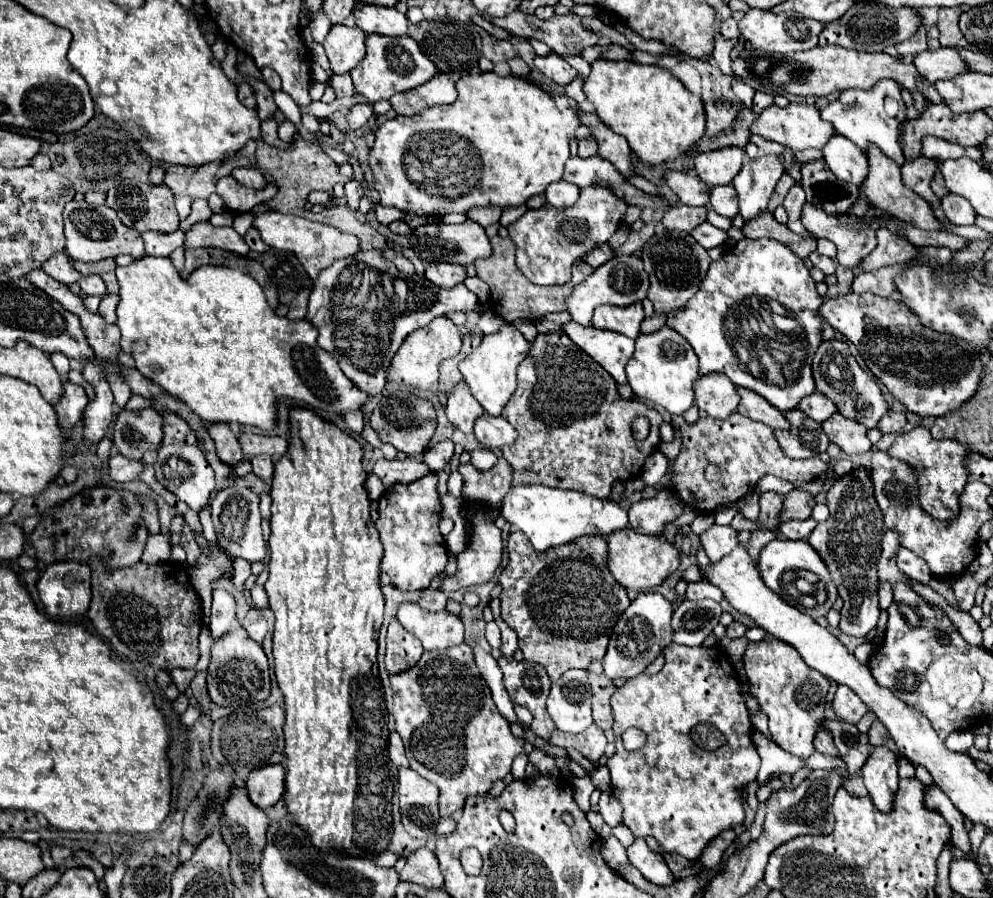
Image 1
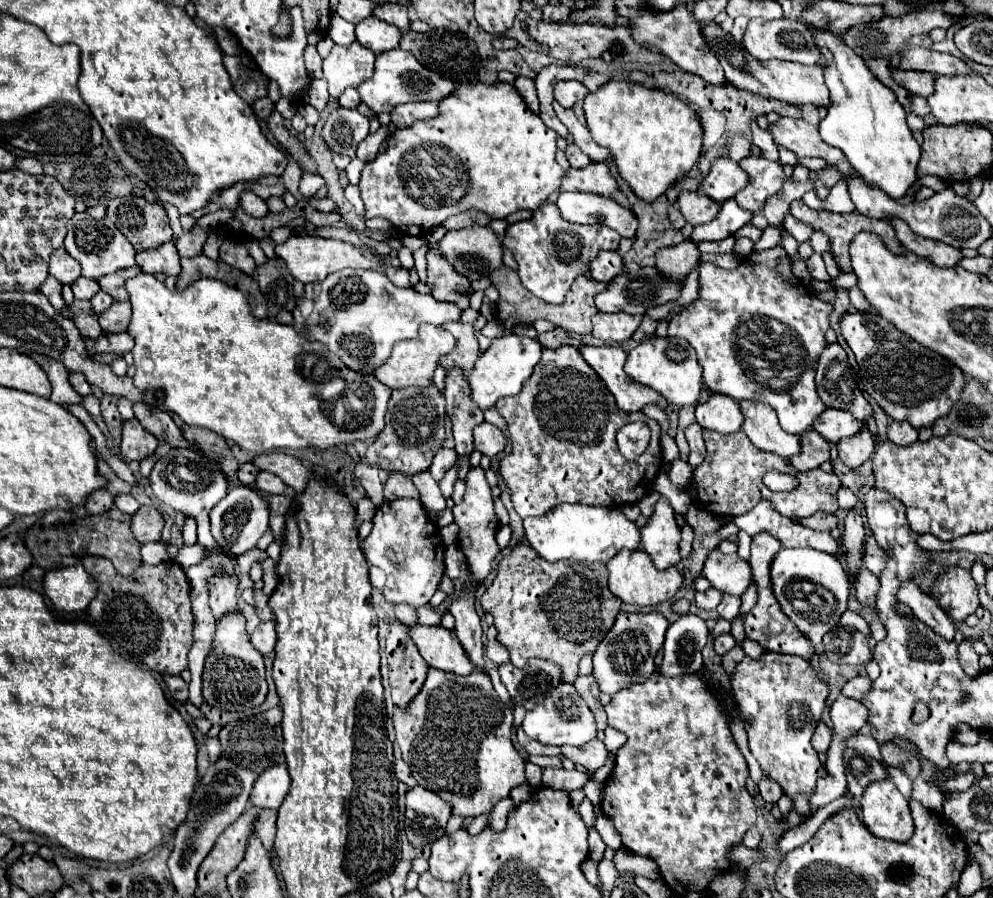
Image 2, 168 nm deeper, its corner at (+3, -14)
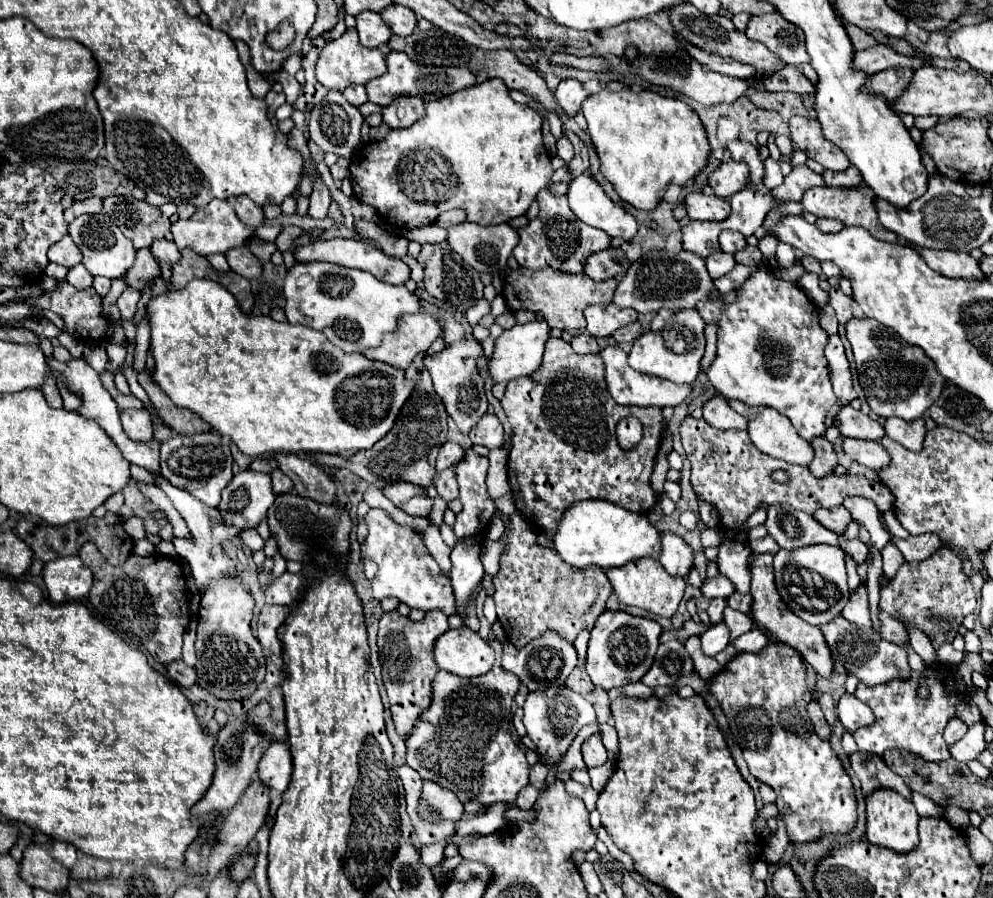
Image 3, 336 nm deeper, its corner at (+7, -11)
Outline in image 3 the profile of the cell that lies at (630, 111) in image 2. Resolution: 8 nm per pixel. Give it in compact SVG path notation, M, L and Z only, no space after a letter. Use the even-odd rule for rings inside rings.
M604 88L582 104L582 114L588 122L588 134L600 158L602 176L614 186L614 190L624 202L632 204L638 210L654 210L656 204L664 198L664 192L670 184L684 186L708 166L712 148L706 138L704 126L698 114L682 100L666 98L650 90L610 92Z

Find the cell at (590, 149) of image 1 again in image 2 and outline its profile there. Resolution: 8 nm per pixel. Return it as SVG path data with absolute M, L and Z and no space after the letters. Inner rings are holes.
M568 145L568 147L566 147L566 159L568 159L570 165L576 167L576 169L582 169L582 167L586 167L586 165L590 163L588 155L584 155L576 145Z

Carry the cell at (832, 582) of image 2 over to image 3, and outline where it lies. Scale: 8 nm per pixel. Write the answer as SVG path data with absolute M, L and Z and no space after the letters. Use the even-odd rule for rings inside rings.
M816 544L816 546L806 546L798 550L778 550L774 554L774 574L776 574L776 588L784 600L784 604L802 620L814 626L822 626L828 620L836 618L842 612L842 606L848 602L848 576L846 576L846 554L838 546L828 546L828 544Z

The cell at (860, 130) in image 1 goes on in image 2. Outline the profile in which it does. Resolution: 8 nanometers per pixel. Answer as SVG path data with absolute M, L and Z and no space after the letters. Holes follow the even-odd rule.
M818 31L814 33L814 39L826 59L826 85L832 99L832 107L828 107L828 115L820 123L822 139L832 147L842 149L864 181L878 185L894 199L904 197L908 187L916 181L916 163L920 159L920 145L906 125L906 109L896 101L896 95L870 73L864 61L840 41L840 37Z

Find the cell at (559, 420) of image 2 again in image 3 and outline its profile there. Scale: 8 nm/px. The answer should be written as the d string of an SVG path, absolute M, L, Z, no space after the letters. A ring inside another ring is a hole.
M550 338L548 344L546 344L546 352L544 352L544 360L542 360L542 366L534 372L534 374L528 374L528 376L518 376L518 378L512 378L508 382L508 388L506 388L506 394L504 398L500 400L502 402L502 408L508 416L508 422L512 426L512 448L510 448L510 454L508 454L508 482L510 482L510 488L512 488L512 496L514 496L514 504L516 508L520 510L520 514L532 522L540 532L544 532L542 536L546 540L552 542L554 538L554 532L558 530L558 524L562 520L562 514L574 504L574 502L582 502L582 500L608 500L612 504L618 504L622 508L628 508L630 512L650 512L656 508L658 504L658 494L652 490L650 486L650 474L652 474L652 468L654 468L654 458L656 458L656 452L658 452L658 446L660 446L660 436L662 436L662 428L664 428L664 416L662 416L662 408L656 408L656 406L650 406L650 408L638 408L638 406L622 406L622 404L616 404L610 396L610 392L606 390L606 380L604 380L604 364L602 364L602 358L598 354L586 354L586 356L580 356L572 350L572 346L568 342L564 342L562 338ZM626 416L636 416L640 422L642 422L642 440L630 448L630 450L624 450L622 446L618 446L618 440L616 440L616 424L620 418L626 418Z

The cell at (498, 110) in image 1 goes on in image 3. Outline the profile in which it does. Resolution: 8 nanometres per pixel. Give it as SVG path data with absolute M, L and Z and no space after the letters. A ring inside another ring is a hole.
M490 78L482 84L476 84L468 90L460 90L460 92L454 92L452 96L442 96L438 100L432 100L426 104L426 114L422 118L418 118L412 126L408 128L394 128L386 134L384 140L380 142L368 142L364 146L360 146L356 150L356 154L352 156L352 162L350 162L350 180L352 180L352 188L354 188L354 196L358 200L362 200L364 204L370 204L372 208L376 208L378 216L392 224L392 226L398 226L398 228L420 228L420 226L426 226L426 222L436 222L436 218L446 212L446 210L452 210L452 208L462 208L466 212L466 220L468 222L476 222L480 226L492 226L492 224L504 224L516 216L524 216L530 208L530 204L536 200L536 194L544 188L550 186L550 178L552 178L552 166L550 166L550 156L546 154L544 150L544 144L542 144L542 116L538 110L530 108L528 104L518 104L510 98L508 94L510 90L506 88L506 84L502 80L496 80L496 78Z

